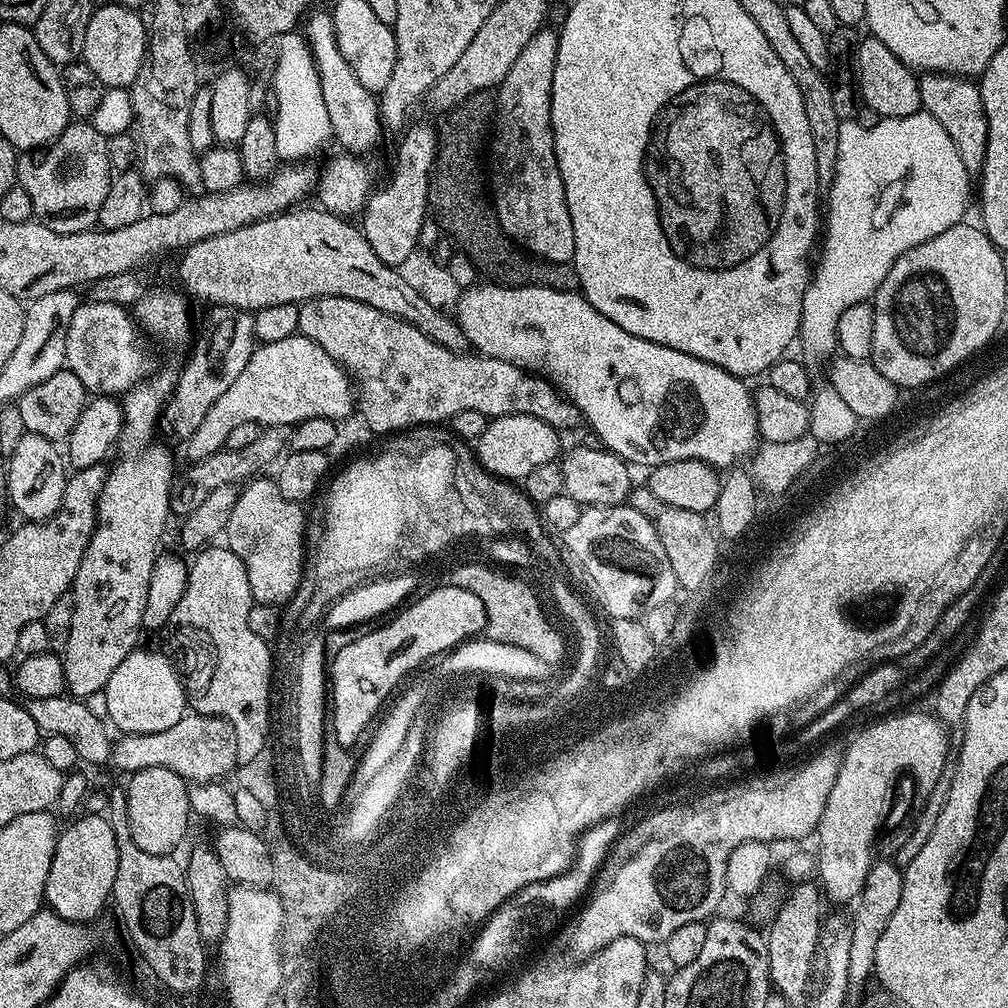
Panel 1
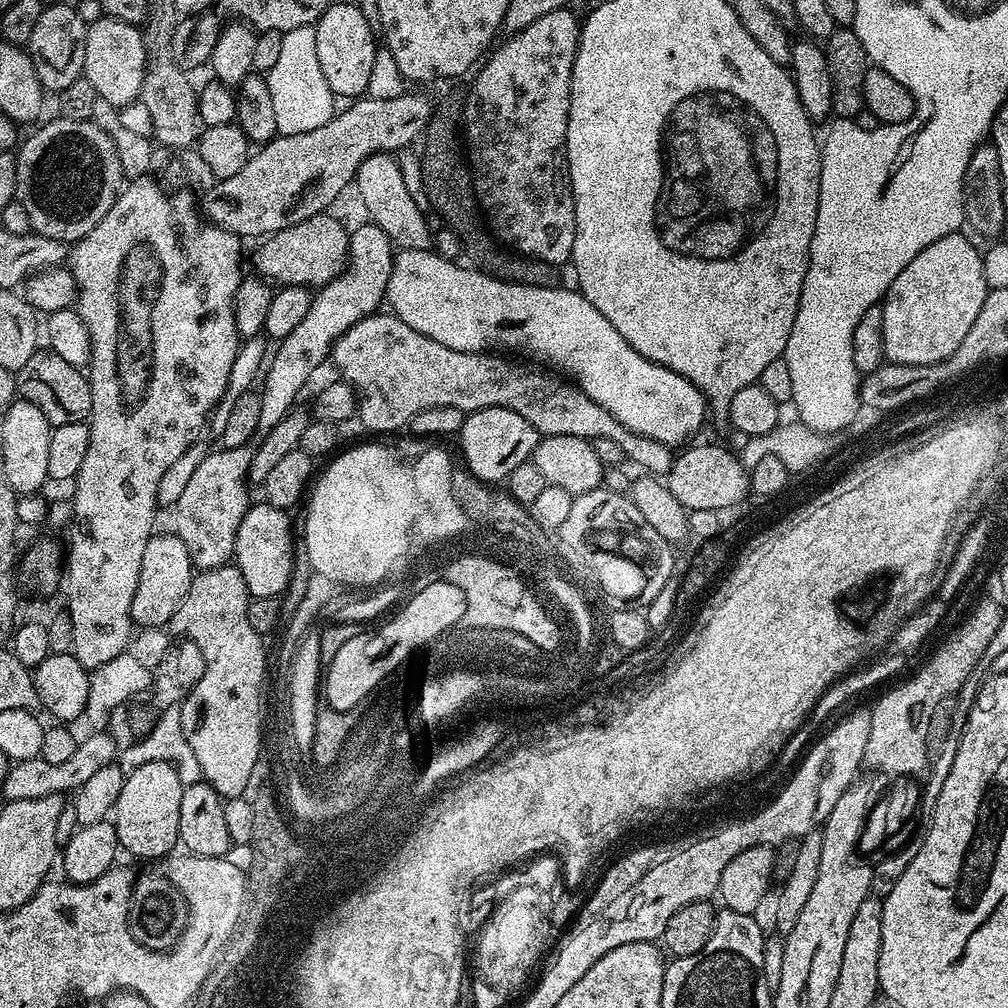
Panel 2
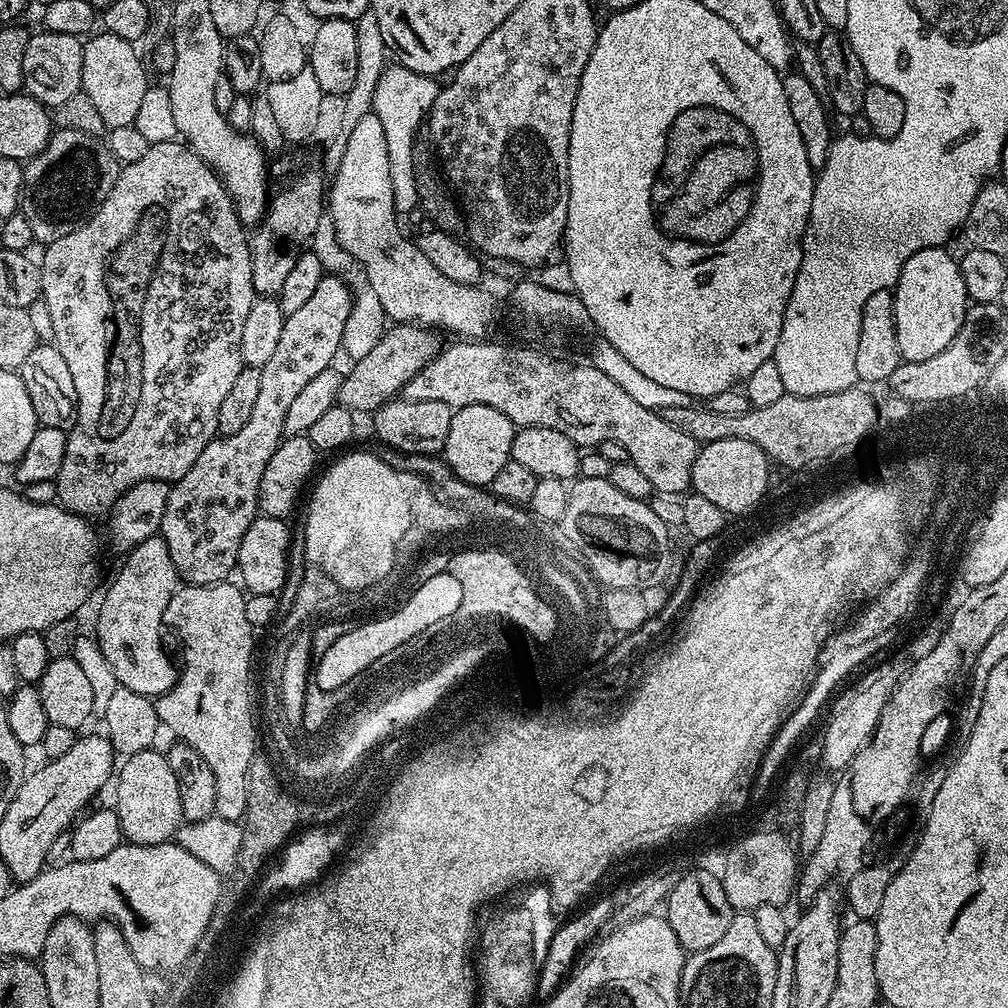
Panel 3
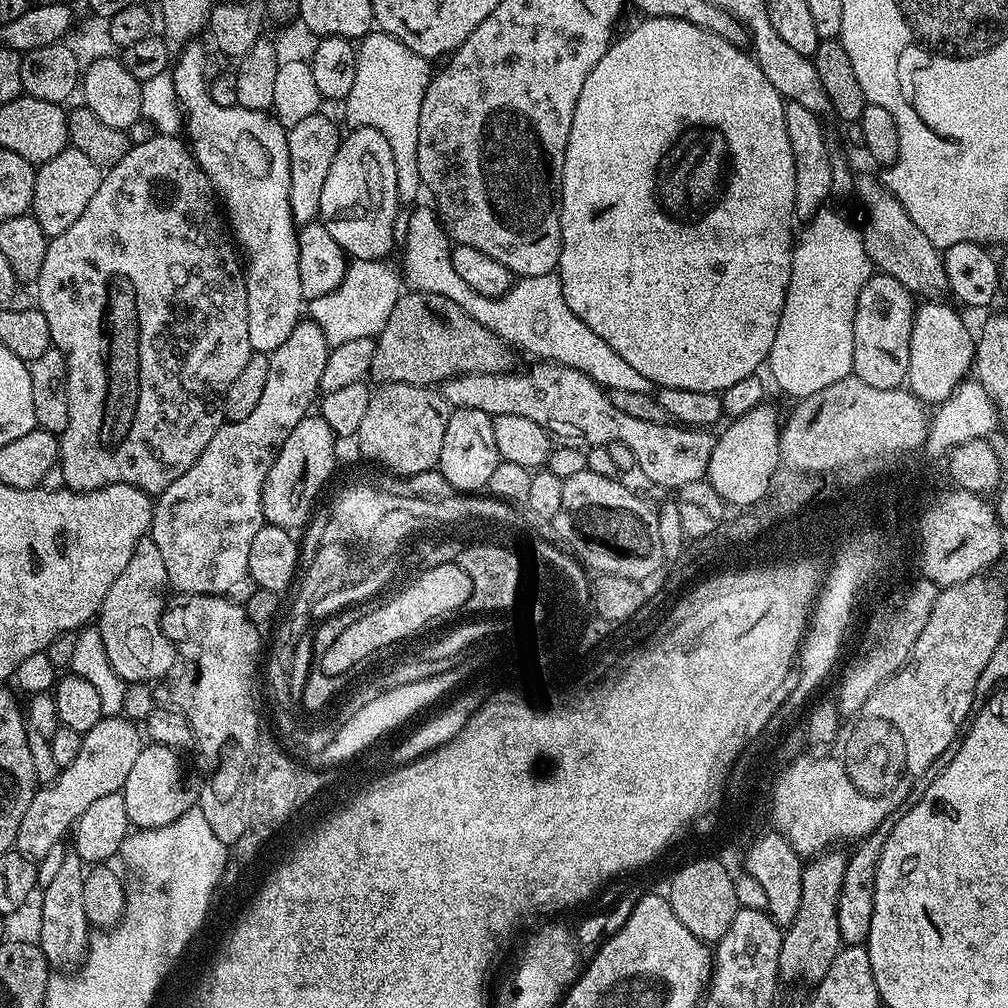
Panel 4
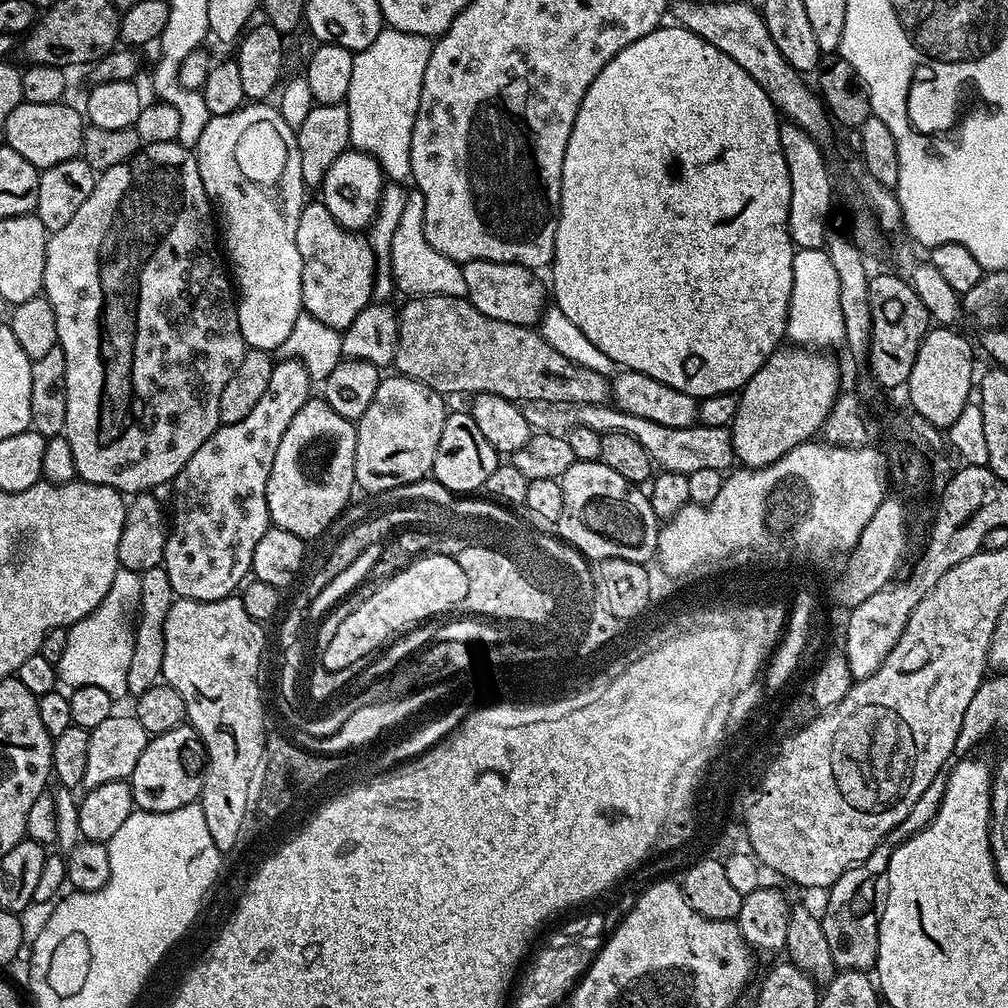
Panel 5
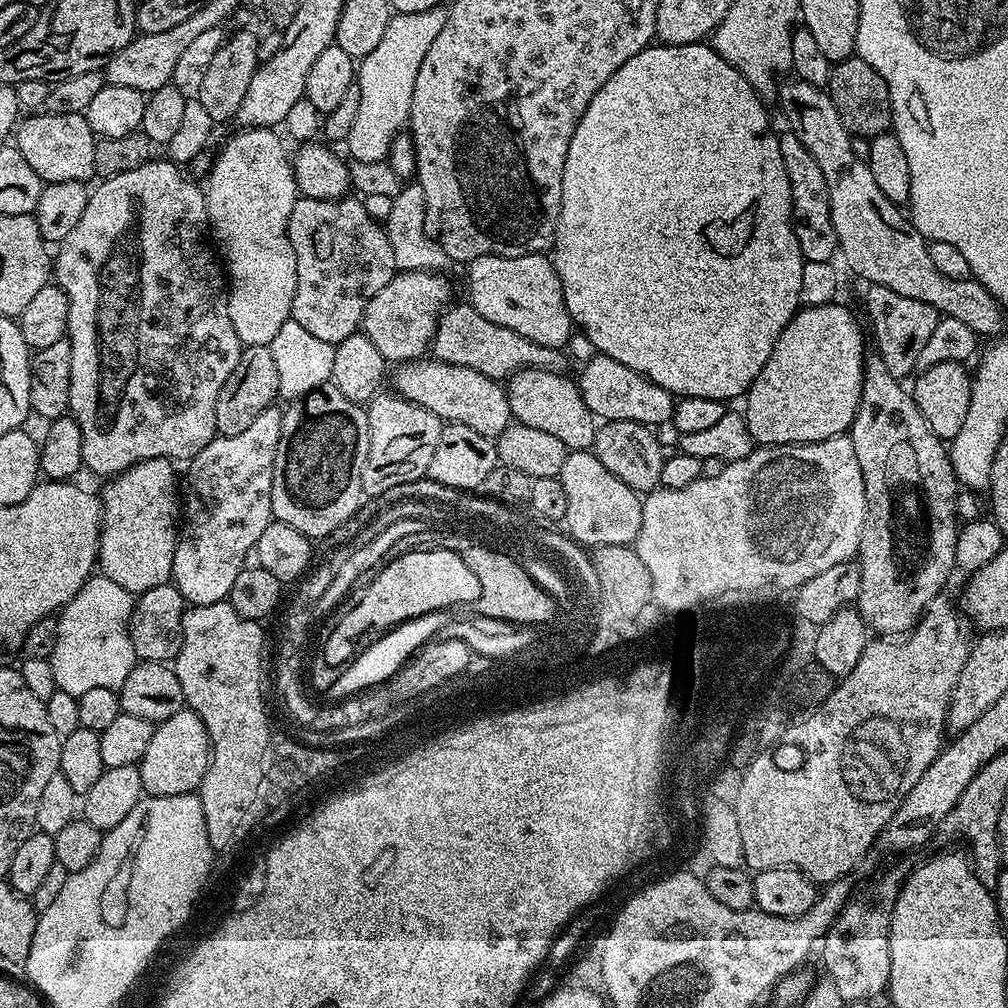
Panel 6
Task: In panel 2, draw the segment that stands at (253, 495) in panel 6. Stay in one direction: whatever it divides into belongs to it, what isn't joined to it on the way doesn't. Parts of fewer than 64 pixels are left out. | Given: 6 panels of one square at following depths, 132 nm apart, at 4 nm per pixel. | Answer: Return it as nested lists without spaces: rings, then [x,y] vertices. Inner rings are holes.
[[[363,222],[348,234],[347,270],[335,276],[330,283],[324,285],[312,297],[310,310],[306,310],[306,318],[298,322],[295,330],[290,330],[284,340],[275,345],[276,353],[271,353],[262,376],[264,392],[259,393],[262,406],[260,432],[274,430],[282,418],[291,412],[300,391],[308,384],[308,379],[316,372],[316,367],[332,355],[332,347],[336,340],[350,326],[354,326],[362,318],[373,315],[379,304],[383,305],[388,290],[388,279],[392,273],[394,245],[380,227],[371,222]],[[352,271],[352,272],[351,272]],[[296,400],[296,401],[295,401]],[[245,446],[215,451],[209,451],[198,462],[198,470],[194,470],[186,490],[182,490],[182,498],[174,506],[176,536],[182,538],[186,554],[190,554],[193,565],[200,570],[223,568],[235,557],[238,526],[242,526],[242,518],[250,507],[248,467],[253,449]]]

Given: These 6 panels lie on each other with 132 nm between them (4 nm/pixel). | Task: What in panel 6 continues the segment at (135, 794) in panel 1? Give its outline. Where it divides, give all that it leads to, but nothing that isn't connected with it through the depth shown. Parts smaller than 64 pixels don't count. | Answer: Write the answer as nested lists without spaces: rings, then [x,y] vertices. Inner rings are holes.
[[[187,706],[178,710],[178,714],[170,714],[170,718],[153,727],[150,746],[146,746],[146,754],[138,765],[145,793],[149,796],[181,796],[187,792],[195,793],[208,769],[209,755],[210,741],[202,718],[198,718],[198,714]]]

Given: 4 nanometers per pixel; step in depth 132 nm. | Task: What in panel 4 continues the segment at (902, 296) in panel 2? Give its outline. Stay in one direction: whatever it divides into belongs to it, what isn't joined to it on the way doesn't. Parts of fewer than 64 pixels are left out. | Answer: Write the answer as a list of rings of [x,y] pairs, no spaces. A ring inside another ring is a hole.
[[[924,302],[917,307],[910,334],[910,366],[907,387],[928,406],[937,406],[951,397],[973,371],[976,342],[964,320],[944,302]]]

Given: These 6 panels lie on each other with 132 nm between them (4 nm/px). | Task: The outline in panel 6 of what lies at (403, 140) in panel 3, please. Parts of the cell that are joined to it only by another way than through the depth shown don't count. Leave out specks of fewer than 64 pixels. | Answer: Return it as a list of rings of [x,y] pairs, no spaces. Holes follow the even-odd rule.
[[[447,7],[422,10],[418,14],[396,12],[382,33],[378,46],[362,57],[358,64],[355,83],[360,91],[358,115],[346,141],[347,155],[360,164],[376,164],[387,161],[388,151],[396,136],[408,124],[410,102],[414,98],[414,78],[422,67],[422,58],[430,51],[434,38],[438,38],[442,26],[446,26]]]

